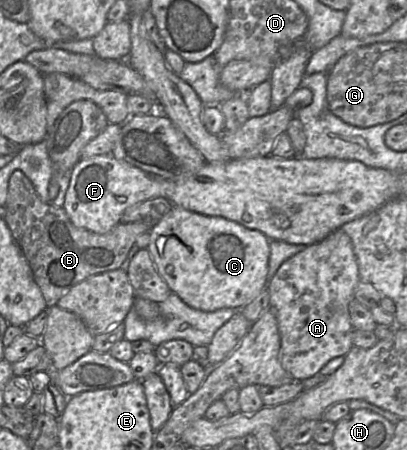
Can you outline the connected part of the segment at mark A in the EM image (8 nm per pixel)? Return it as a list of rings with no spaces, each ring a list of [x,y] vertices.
[[[337,229],[318,243],[306,246],[302,251],[284,261],[268,281],[272,309],[280,334],[280,361],[294,381],[302,381],[318,374],[331,359],[345,356],[353,347],[354,330],[348,306],[354,299],[355,288],[360,281],[358,263],[350,237]]]

